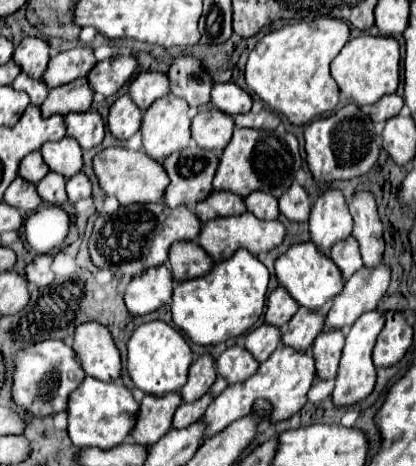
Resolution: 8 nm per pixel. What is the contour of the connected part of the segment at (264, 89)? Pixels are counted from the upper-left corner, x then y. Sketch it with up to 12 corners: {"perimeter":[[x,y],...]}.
{"perimeter":[[329,16],[257,42],[245,80],[297,126],[331,114],[329,64],[349,26]]}

